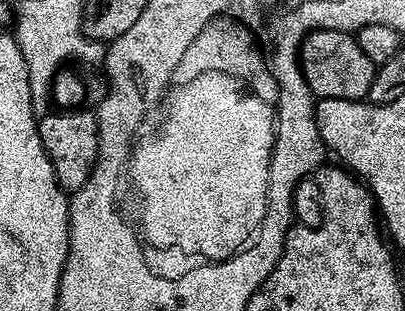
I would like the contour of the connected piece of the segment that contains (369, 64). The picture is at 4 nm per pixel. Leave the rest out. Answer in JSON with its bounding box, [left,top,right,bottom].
[301,29,377,99]

